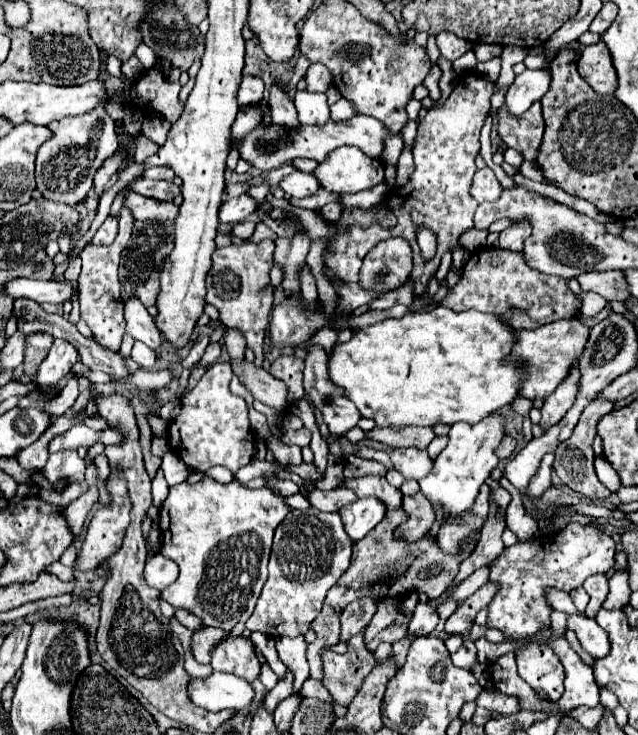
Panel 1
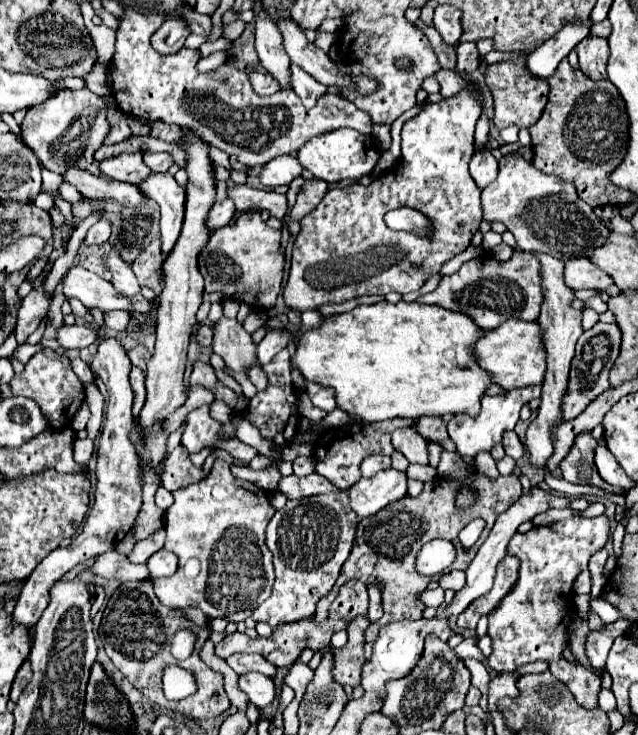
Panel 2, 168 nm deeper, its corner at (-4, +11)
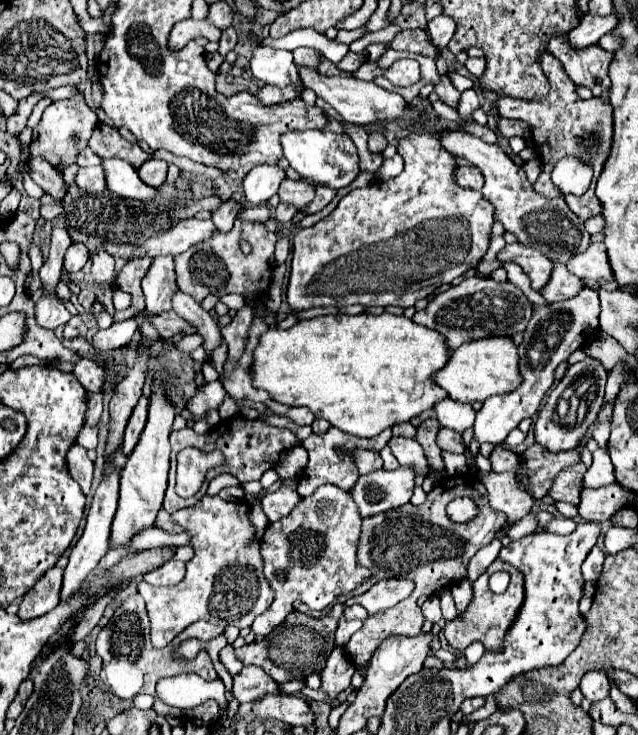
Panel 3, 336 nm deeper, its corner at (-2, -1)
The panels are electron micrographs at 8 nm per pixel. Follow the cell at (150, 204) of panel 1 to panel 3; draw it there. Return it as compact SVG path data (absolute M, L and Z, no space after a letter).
M31 156L29 160L29 176L37 186L41 186L45 192L49 192L53 198L63 198L67 194L67 188L63 184L63 176L55 172L55 168L45 158Z

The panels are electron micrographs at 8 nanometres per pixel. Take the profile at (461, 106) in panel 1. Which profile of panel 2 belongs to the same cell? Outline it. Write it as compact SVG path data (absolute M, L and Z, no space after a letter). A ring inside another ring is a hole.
M469 82L467 88L463 88L457 96L443 98L437 104L425 104L423 110L405 122L401 138L401 162L385 172L383 176L375 178L369 186L351 184L347 188L335 188L329 190L327 196L321 200L321 204L303 218L301 232L293 244L293 260L291 260L291 272L283 290L283 300L289 310L305 312L305 310L319 310L323 304L343 304L347 300L365 296L365 294L389 294L389 292L415 292L419 290L425 280L439 272L443 262L453 258L457 252L469 246L471 236L479 230L481 224L481 190L475 186L473 178L469 176L469 162L475 154L475 124L481 118L483 112L483 100L477 100L481 96L481 88L475 82ZM399 192L405 194L405 204L421 210L427 214L433 224L443 224L443 236L439 236L439 230L435 230L435 252L439 252L439 258L399 258L395 264L391 264L391 252L389 248L399 246L405 252L421 252L421 240L413 238L411 234L399 234L391 228L387 228L383 216L387 210L399 208ZM375 220L375 222L373 222ZM379 220L379 222L377 222ZM381 248L383 252L375 252ZM413 264L419 264L421 268L413 268Z

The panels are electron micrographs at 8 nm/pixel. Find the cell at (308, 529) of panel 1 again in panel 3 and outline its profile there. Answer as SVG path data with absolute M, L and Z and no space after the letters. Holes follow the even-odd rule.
M333 484L319 486L311 496L301 498L289 516L269 524L261 538L263 574L269 578L269 586L275 592L271 606L255 618L253 632L259 636L271 634L289 612L293 612L293 602L301 600L311 610L325 610L335 598L353 592L367 578L371 570L357 562L357 546L361 534L359 508L347 490ZM275 570L287 570L287 580L279 582L273 574Z

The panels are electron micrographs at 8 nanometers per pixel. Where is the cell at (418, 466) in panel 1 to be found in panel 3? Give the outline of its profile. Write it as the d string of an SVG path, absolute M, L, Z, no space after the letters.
M393 436L389 440L389 446L399 460L401 466L411 464L417 474L427 474L427 458L423 454L423 448L415 438L405 438L405 436Z

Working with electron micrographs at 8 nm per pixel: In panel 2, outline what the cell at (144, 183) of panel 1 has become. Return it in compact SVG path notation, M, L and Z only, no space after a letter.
M139 152L115 156L111 160L101 162L99 168L103 176L131 184L141 184L151 176L151 170L143 164L143 156Z

